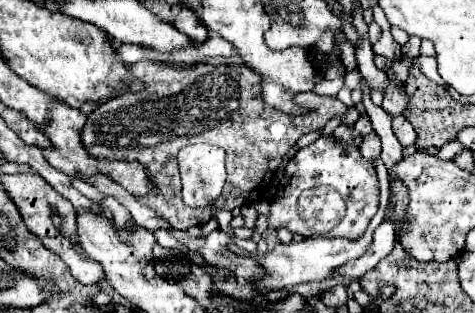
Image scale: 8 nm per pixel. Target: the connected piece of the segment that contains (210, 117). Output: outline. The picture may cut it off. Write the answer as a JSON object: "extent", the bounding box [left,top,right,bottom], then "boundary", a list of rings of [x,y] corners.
{"extent":[81,59,357,231],"boundary":[[[143,59],[129,65],[129,71],[145,89],[119,93],[89,113],[81,129],[81,143],[93,159],[135,161],[145,165],[151,189],[145,197],[137,197],[137,201],[151,207],[159,219],[179,231],[207,223],[213,217],[209,207],[191,209],[181,201],[177,151],[201,141],[197,137],[209,135],[209,145],[224,147],[227,151],[227,181],[215,207],[231,211],[266,194],[262,192],[273,180],[268,177],[275,174],[281,157],[301,135],[319,131],[333,117],[341,117],[343,125],[357,121],[355,107],[345,107],[339,99],[319,97],[315,93],[301,93],[301,99],[297,97],[297,105],[305,105],[305,109],[313,109],[313,113],[289,117],[261,101],[261,81],[257,81],[257,73],[245,65],[197,65],[189,71],[177,71],[169,65]]]}

